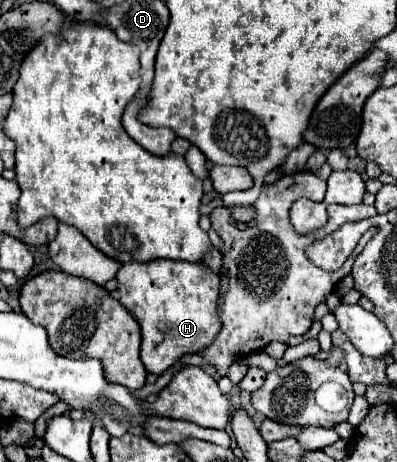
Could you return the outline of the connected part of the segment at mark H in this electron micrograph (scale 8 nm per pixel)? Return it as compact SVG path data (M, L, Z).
M151 261L151 265L127 263L117 273L119 303L141 325L141 361L149 373L161 375L187 353L207 349L221 325L217 299L221 279L207 265L187 265L185 261Z

